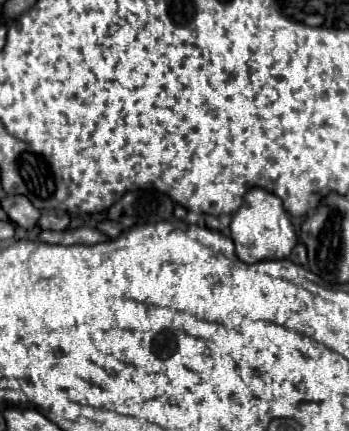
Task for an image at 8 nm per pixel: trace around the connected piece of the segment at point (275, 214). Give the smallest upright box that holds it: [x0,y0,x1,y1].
[231,189,297,263]

